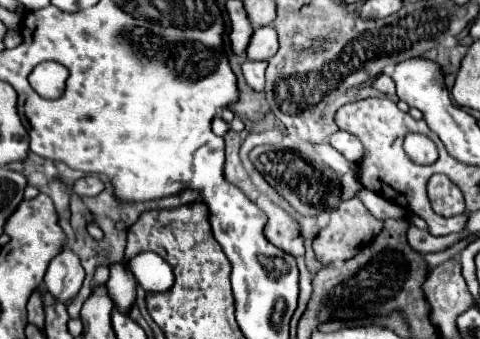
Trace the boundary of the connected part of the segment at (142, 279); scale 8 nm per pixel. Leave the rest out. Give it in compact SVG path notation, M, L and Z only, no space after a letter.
M141 251L131 261L129 267L137 279L137 283L145 291L167 291L173 285L173 271L171 265L153 251Z

